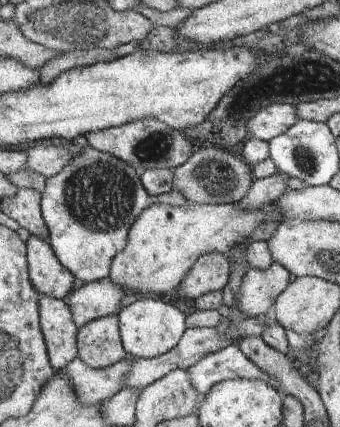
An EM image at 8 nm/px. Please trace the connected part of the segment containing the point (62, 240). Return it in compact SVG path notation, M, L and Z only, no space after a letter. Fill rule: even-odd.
M84 148L78 156L70 160L60 172L48 177L42 194L42 213L47 223L52 250L60 262L71 270L78 280L86 283L99 281L111 273L111 264L116 254L127 245L132 225L138 220L144 209L150 206L150 196L144 188L142 176L135 167L95 148Z

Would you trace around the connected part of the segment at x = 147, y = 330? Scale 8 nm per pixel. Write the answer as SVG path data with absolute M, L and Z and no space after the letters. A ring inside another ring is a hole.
M142 298L121 309L117 314L119 318L119 333L126 348L127 354L145 359L162 356L178 345L184 332L184 314L164 302L161 298Z

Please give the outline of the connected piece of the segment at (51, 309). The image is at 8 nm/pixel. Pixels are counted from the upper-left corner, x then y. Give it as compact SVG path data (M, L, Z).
M52 297L40 298L40 324L44 329L44 338L47 346L47 353L50 355L51 365L56 371L66 368L72 358L76 356L76 328L74 319L68 306L63 300L52 300Z

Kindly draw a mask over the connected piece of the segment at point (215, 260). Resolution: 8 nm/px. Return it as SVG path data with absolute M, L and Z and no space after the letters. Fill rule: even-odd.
M203 254L180 282L179 293L186 299L194 300L207 292L223 290L229 285L230 271L231 263L224 254Z

